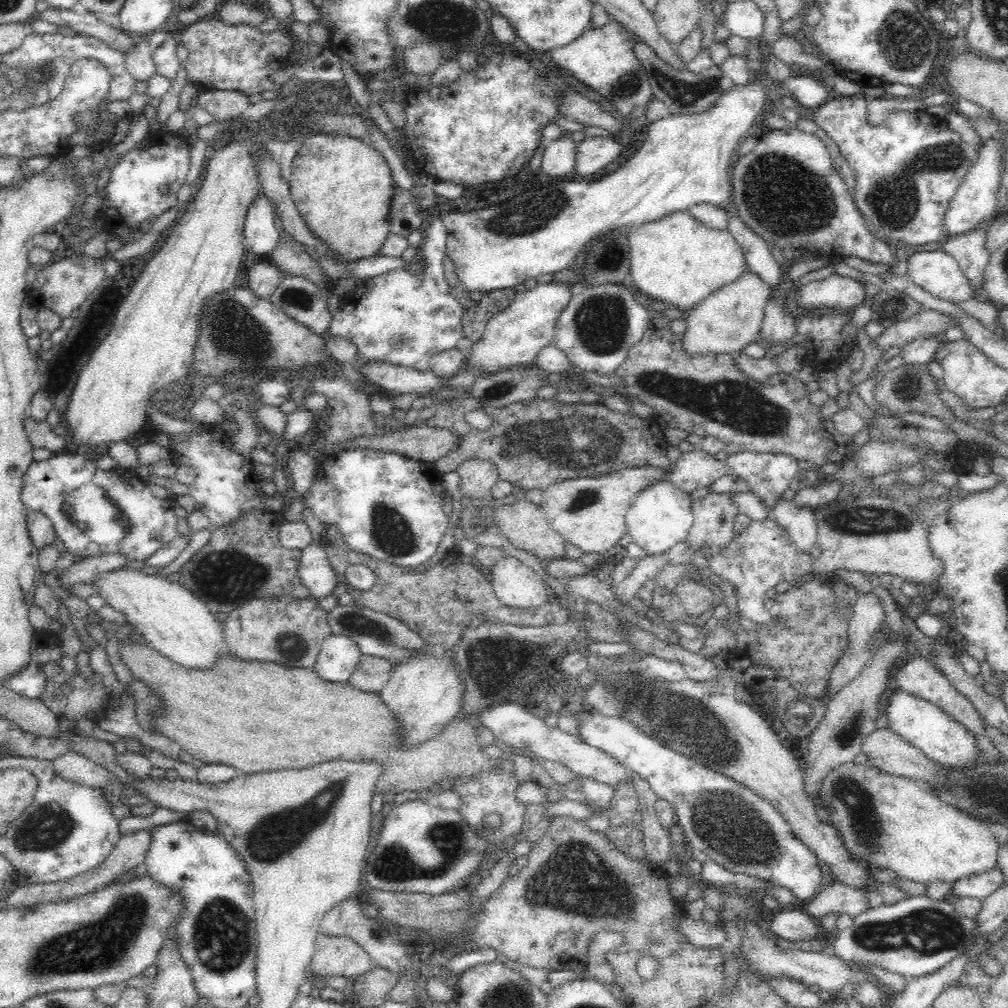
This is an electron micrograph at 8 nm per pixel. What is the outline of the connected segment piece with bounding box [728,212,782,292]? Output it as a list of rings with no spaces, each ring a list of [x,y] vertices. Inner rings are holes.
[[[730,214],[730,220],[728,220],[728,232],[736,238],[736,242],[742,246],[744,250],[744,256],[746,256],[746,264],[748,264],[748,270],[752,274],[758,274],[764,282],[770,284],[772,292],[776,292],[776,288],[780,288],[780,264],[776,264],[770,248],[768,248],[768,242],[764,238],[760,238],[758,234],[754,234],[752,230],[748,230],[740,218],[734,214]]]

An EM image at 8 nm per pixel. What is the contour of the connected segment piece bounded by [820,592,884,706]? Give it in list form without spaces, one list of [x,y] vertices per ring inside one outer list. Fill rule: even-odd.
[[[858,592],[858,600],[854,604],[854,610],[852,610],[852,616],[850,616],[850,622],[848,622],[848,644],[846,644],[840,660],[834,664],[834,668],[830,672],[830,678],[828,678],[824,694],[820,696],[820,702],[824,702],[828,706],[844,690],[844,686],[848,686],[850,682],[856,680],[856,676],[860,676],[862,668],[868,664],[868,660],[874,654],[870,650],[870,642],[874,638],[874,632],[878,630],[876,626],[880,626],[882,620],[884,620],[884,610],[882,610],[880,602],[878,602],[878,598],[874,594],[860,594]]]

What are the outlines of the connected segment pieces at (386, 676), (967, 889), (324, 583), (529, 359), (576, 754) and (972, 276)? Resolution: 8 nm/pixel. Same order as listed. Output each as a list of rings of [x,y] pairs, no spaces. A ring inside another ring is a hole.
[[[362,656],[356,672],[348,678],[350,686],[360,692],[380,694],[392,676],[392,662],[376,656]]]
[[[994,868],[980,876],[972,876],[972,878],[954,882],[950,896],[956,900],[970,898],[970,900],[978,900],[980,904],[984,904],[984,900],[992,898],[992,894],[996,894],[1002,886],[1004,886],[1004,876],[1002,876],[1000,868]]]
[[[308,546],[302,550],[298,576],[302,584],[308,588],[310,598],[314,600],[330,596],[334,586],[338,584],[338,576],[332,570],[322,546]]]
[[[564,282],[538,284],[532,290],[522,290],[516,294],[512,304],[502,312],[496,312],[484,330],[484,336],[474,344],[472,352],[466,354],[466,368],[478,368],[480,372],[500,372],[504,368],[534,366],[536,356],[542,348],[554,342],[556,322],[560,320],[564,308],[572,300],[572,288]]]
[[[508,702],[508,704],[484,708],[478,714],[478,722],[484,728],[488,728],[494,734],[494,738],[502,740],[506,746],[516,748],[516,750],[522,748],[522,750],[534,752],[538,760],[560,762],[560,764],[568,766],[570,770],[574,770],[582,778],[592,778],[596,782],[610,784],[610,786],[616,786],[620,782],[626,782],[624,768],[616,760],[612,760],[606,752],[602,752],[602,750],[598,750],[598,748],[594,748],[590,744],[584,744],[582,738],[572,736],[568,732],[562,732],[558,726],[556,728],[550,728],[544,722],[544,714],[534,716],[534,710],[530,710],[530,708],[526,708],[526,706],[518,704],[518,702]]]
[[[980,224],[978,228],[972,228],[960,236],[950,236],[948,240],[944,240],[944,252],[952,254],[958,260],[960,270],[964,272],[964,276],[972,286],[974,300],[986,300],[982,286],[984,286],[984,272],[990,262],[990,252],[986,252],[984,240],[986,240],[986,224]]]

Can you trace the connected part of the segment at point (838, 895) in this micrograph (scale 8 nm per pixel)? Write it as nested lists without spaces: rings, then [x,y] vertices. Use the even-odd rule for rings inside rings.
[[[834,880],[830,886],[824,886],[814,900],[806,902],[804,912],[812,920],[820,920],[826,914],[848,914],[854,920],[870,908],[870,898],[864,888],[852,888],[842,884],[840,880]]]

